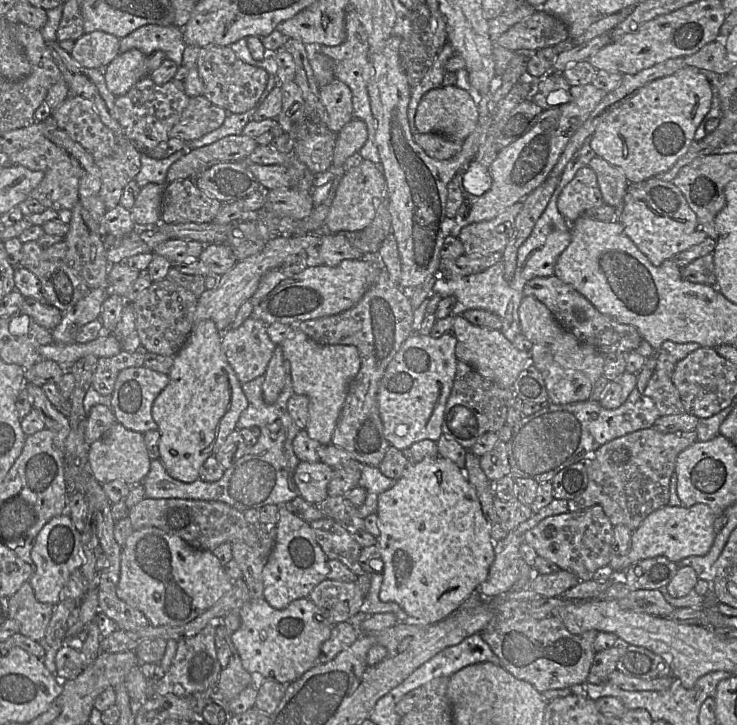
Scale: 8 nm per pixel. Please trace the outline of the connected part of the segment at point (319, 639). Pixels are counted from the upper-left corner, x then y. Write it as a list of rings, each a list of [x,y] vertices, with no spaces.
[[[264,598],[250,600],[242,607],[240,615],[241,626],[233,633],[231,640],[243,668],[251,674],[253,680],[259,680],[259,684],[263,680],[290,684],[318,665],[321,646],[329,639],[333,627],[322,622],[318,607],[309,598],[294,600],[282,610],[273,608]]]

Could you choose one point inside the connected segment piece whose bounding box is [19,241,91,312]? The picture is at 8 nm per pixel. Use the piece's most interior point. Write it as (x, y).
(63, 287)

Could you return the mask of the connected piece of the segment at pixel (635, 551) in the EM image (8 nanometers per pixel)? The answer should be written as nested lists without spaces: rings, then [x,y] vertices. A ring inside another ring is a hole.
[[[702,503],[691,507],[666,505],[653,511],[632,531],[631,546],[627,554],[629,566],[639,560],[658,556],[664,556],[678,563],[688,557],[706,555],[716,537],[715,519],[712,510]]]

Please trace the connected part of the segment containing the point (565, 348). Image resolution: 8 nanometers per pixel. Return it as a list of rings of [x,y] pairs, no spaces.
[[[524,295],[518,313],[521,333],[532,345],[532,363],[543,377],[549,401],[562,405],[591,399],[594,385],[603,375],[604,355],[563,329],[550,310],[533,296]]]

